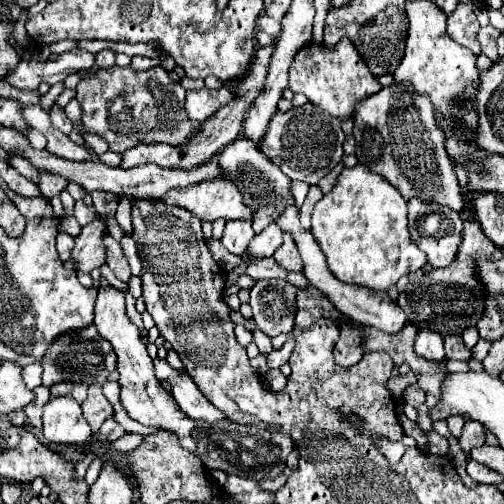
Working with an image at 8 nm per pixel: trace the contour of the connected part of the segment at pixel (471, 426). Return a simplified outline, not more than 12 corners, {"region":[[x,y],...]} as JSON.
{"region":[[467,421],[459,445],[465,453],[485,443],[487,429]]}

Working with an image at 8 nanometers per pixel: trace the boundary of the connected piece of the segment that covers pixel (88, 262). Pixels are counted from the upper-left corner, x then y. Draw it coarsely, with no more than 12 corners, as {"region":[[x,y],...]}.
{"region":[[107,219],[83,227],[71,257],[77,271],[105,263]]}

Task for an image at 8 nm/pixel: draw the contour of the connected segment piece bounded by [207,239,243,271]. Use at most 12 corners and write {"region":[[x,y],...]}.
{"region":[[209,239],[215,261],[225,271],[243,265],[243,257],[231,255],[219,241]]}

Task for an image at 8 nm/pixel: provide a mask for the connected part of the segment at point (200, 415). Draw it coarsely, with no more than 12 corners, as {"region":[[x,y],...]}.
{"region":[[157,359],[155,375],[187,417],[217,423],[225,415],[203,397],[193,379]]}

